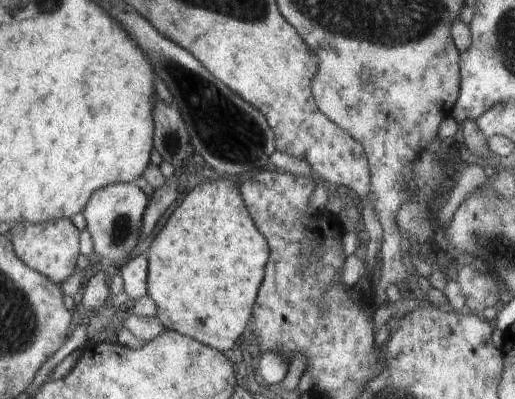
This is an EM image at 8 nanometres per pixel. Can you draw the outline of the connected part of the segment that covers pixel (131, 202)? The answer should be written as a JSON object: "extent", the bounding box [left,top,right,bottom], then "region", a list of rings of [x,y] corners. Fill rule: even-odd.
{"extent":[82,182,149,268],"region":[[[133,182],[115,183],[92,193],[82,212],[86,220],[86,229],[92,236],[95,259],[114,268],[114,264],[128,257],[128,253],[136,247],[140,239],[142,217],[148,203],[149,199],[144,191]]]}

